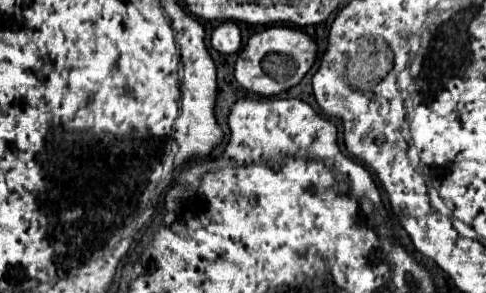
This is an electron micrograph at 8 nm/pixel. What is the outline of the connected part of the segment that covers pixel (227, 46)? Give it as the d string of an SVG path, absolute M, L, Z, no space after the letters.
M221 22L211 36L211 46L221 54L233 54L241 48L241 32L235 22Z

